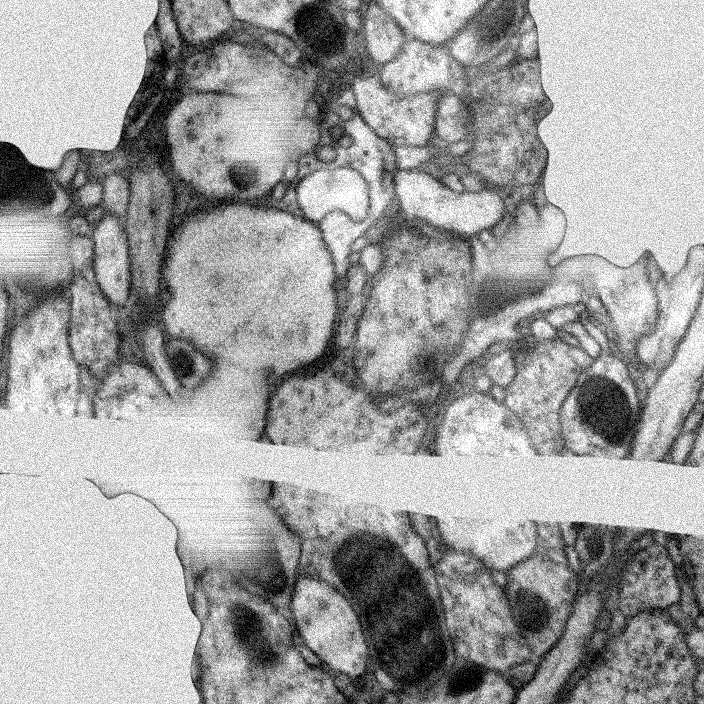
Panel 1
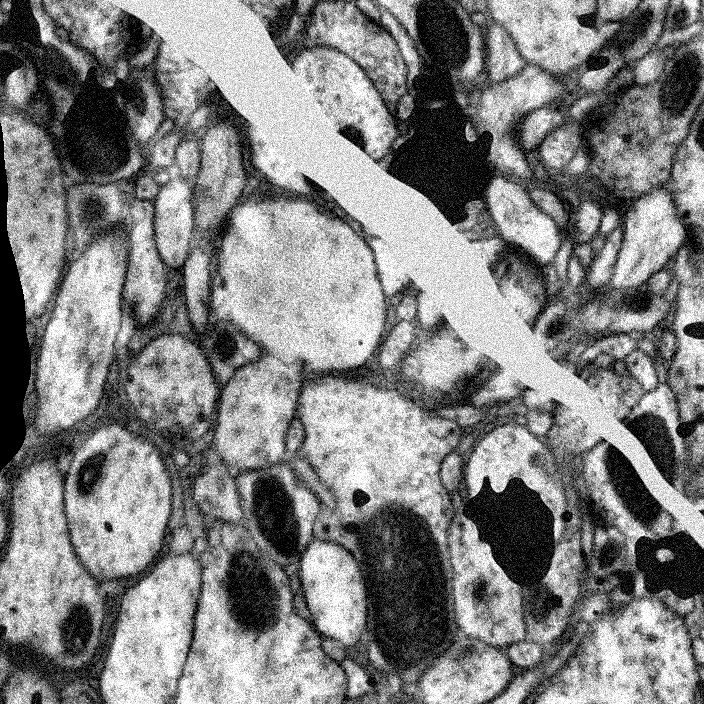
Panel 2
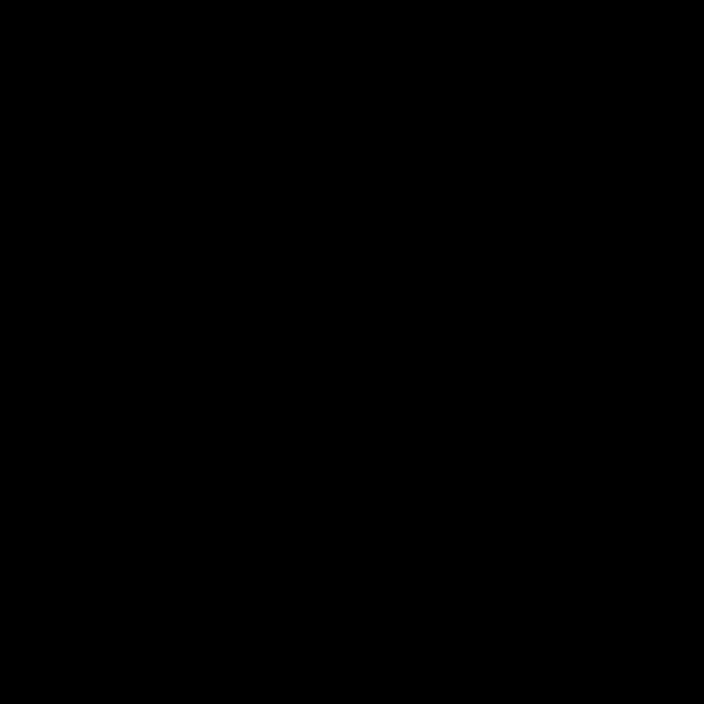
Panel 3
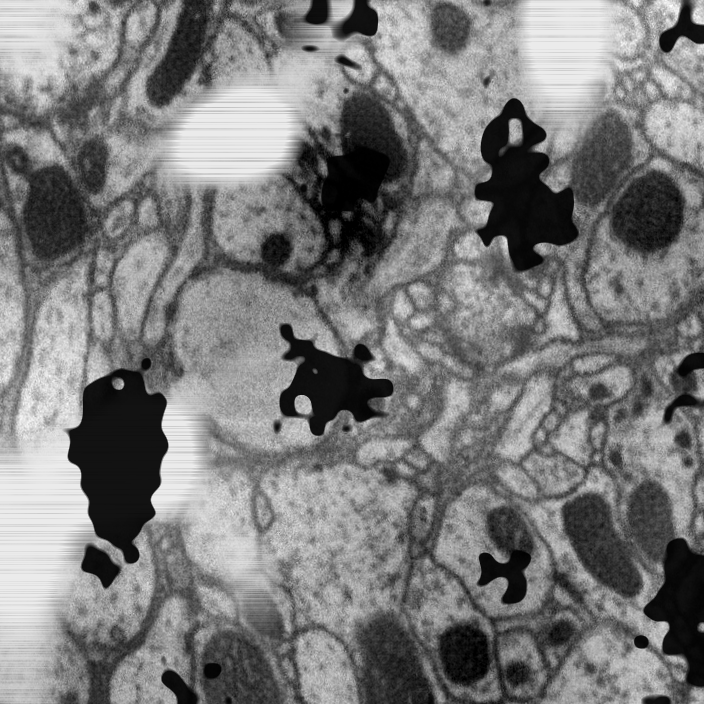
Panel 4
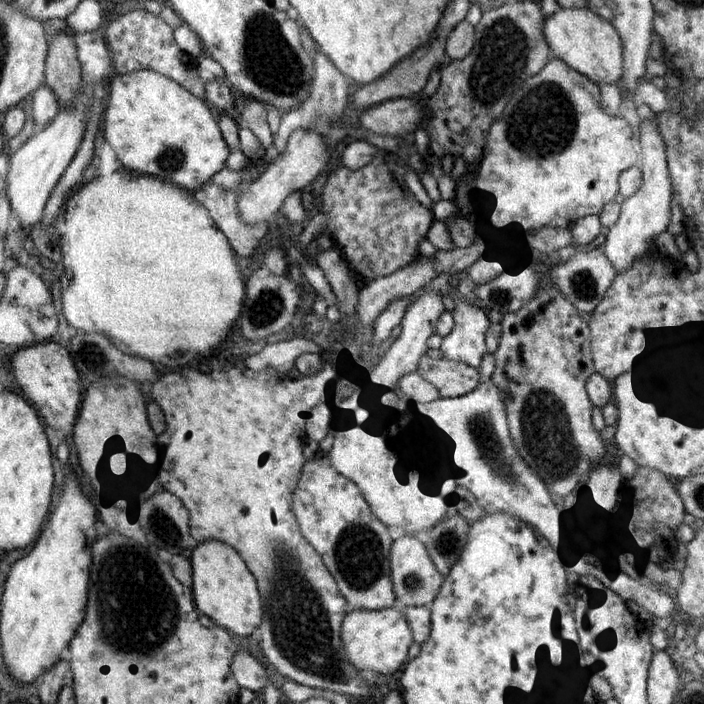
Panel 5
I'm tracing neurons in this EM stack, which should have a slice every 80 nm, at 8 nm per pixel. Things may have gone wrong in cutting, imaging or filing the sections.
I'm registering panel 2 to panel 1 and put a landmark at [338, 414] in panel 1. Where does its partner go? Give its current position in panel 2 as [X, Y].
[372, 416]

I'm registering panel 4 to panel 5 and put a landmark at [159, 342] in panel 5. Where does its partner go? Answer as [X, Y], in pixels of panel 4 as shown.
[265, 435]

